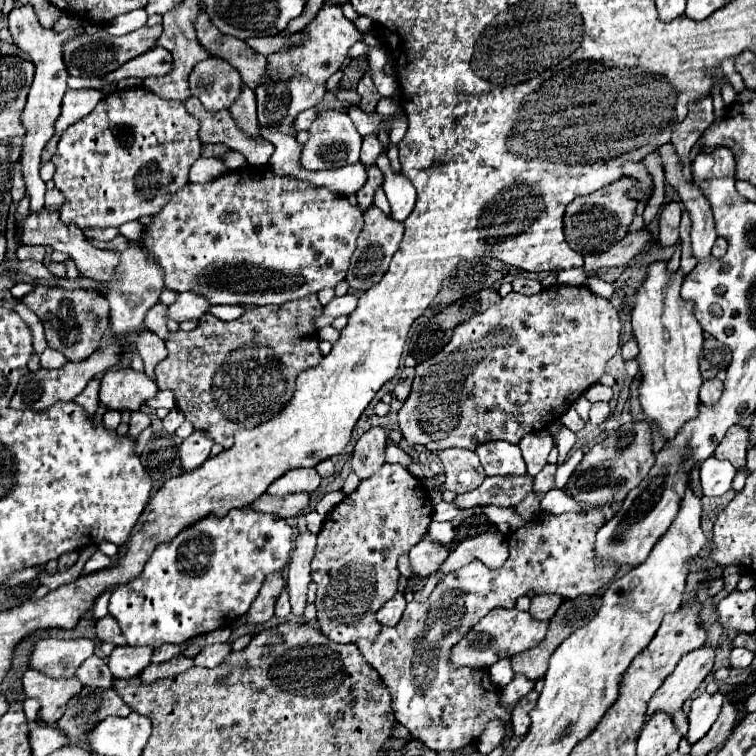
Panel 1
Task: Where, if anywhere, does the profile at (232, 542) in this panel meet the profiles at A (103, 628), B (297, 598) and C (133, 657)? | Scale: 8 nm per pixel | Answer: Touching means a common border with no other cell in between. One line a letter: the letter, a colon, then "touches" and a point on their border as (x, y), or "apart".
A: touches (119, 627)
B: touches (291, 552)
C: touches (141, 645)

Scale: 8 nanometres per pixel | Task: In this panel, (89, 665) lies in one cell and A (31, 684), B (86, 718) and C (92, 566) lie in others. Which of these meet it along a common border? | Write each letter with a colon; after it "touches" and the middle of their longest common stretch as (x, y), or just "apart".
A: touches (79, 680)
B: touches (97, 687)
C: apart

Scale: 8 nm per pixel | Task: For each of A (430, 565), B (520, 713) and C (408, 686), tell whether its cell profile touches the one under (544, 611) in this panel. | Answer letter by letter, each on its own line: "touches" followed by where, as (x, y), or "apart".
A: apart
B: apart
C: touches (549, 593)

